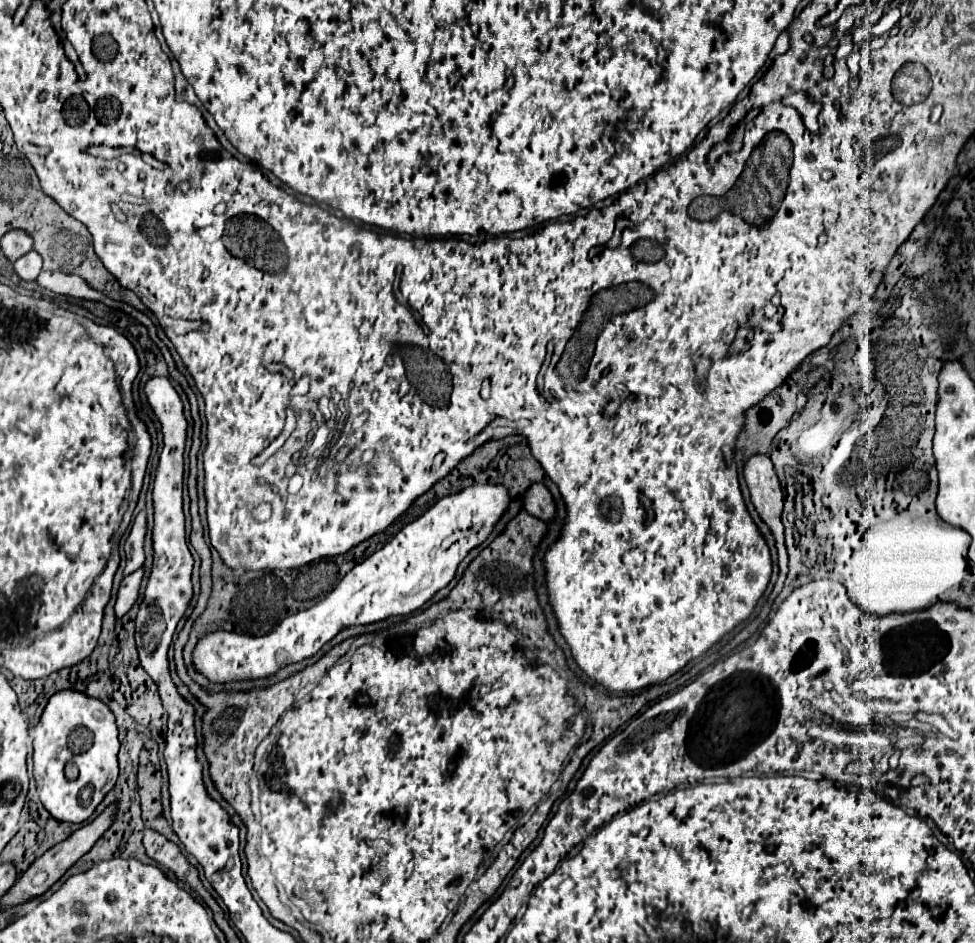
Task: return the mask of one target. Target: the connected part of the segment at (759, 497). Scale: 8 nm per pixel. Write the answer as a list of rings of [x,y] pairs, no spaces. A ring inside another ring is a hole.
[[[752,455],[744,465],[744,479],[748,483],[750,497],[752,497],[756,511],[770,525],[770,529],[776,537],[780,575],[778,575],[778,581],[774,585],[772,595],[769,595],[767,600],[767,602],[774,602],[782,591],[788,575],[788,551],[784,545],[784,527],[780,521],[782,489],[780,489],[780,481],[776,477],[772,459],[768,455]]]

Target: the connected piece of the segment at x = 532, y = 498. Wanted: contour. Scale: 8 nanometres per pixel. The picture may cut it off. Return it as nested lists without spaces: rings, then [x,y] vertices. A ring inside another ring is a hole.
[[[542,483],[530,485],[530,489],[524,495],[524,509],[542,521],[552,519],[554,517],[554,501],[552,501],[550,491]]]

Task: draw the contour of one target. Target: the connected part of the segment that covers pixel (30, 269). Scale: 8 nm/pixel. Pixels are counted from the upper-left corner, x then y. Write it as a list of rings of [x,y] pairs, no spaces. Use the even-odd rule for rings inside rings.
[[[30,251],[14,263],[14,269],[24,281],[34,281],[42,271],[42,257],[36,251]]]

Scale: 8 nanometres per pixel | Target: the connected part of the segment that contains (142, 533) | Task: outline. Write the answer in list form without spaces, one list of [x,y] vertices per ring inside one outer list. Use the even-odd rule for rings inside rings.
[[[140,511],[134,519],[134,525],[132,525],[132,531],[126,539],[126,545],[124,545],[124,551],[126,551],[126,569],[124,569],[124,575],[132,573],[134,569],[138,569],[146,555],[144,555],[144,541],[146,541],[146,531],[148,531],[148,521],[146,521],[146,511]]]

